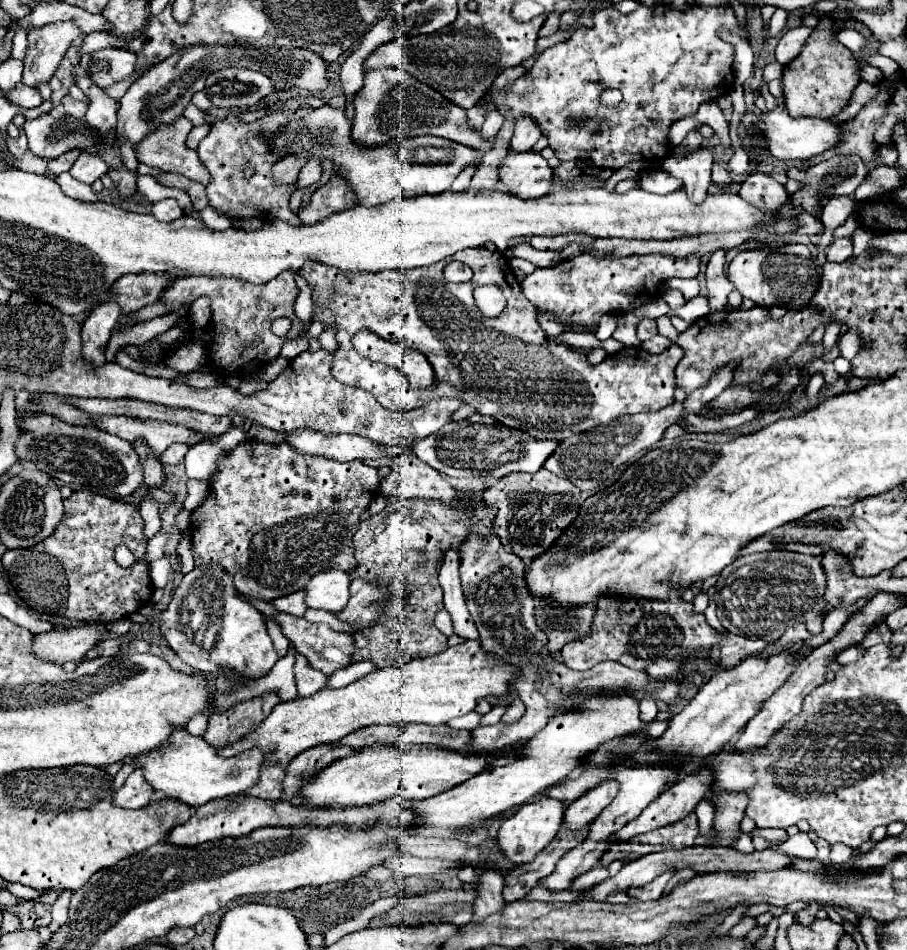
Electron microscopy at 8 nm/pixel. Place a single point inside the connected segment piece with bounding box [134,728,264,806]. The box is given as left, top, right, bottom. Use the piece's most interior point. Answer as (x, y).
(186, 768)

